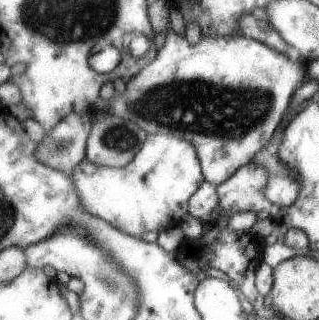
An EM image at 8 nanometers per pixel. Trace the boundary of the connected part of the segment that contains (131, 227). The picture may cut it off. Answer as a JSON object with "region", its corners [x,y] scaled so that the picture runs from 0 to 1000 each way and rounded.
{"region":[[[464,416],[442,469],[389,522],[313,522],[270,494],[219,541],[263,653],[436,747],[448,725],[555,706],[589,663],[592,628],[639,575],[618,456],[524,416]]]}

